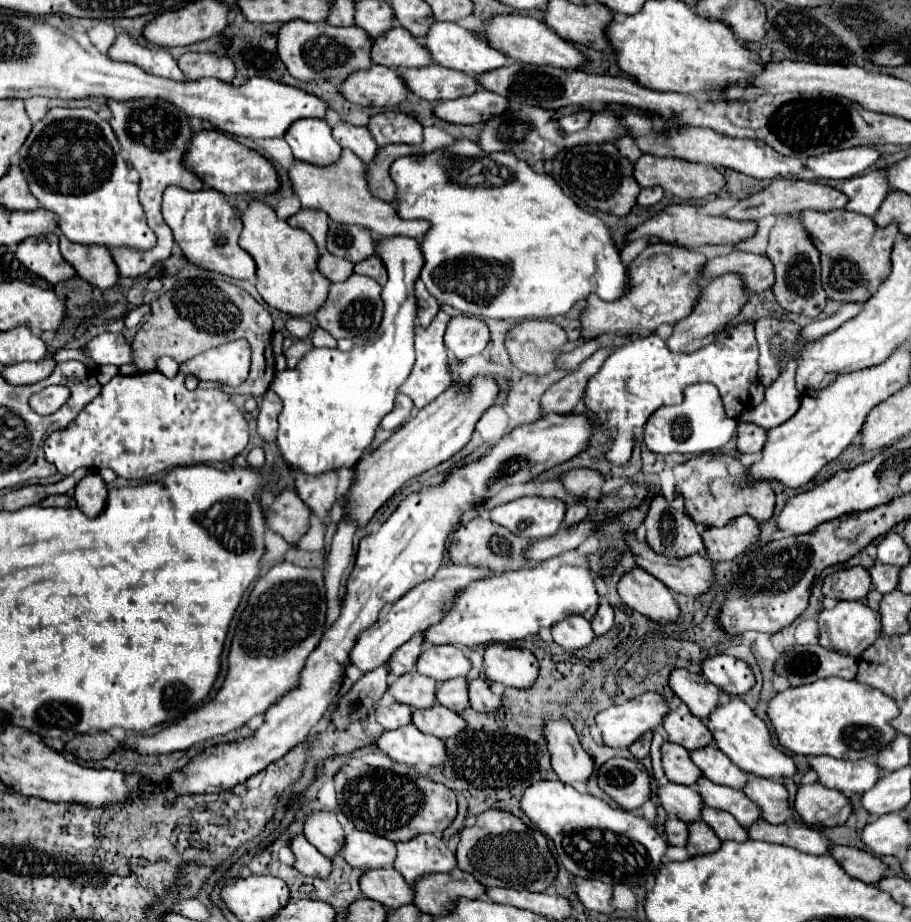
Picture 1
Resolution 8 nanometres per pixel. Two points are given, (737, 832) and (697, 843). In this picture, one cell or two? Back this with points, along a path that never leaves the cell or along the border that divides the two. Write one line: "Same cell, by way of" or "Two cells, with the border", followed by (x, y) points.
Two cells, with the border (701, 820), (713, 829), (715, 835), (720, 837), (722, 842)

